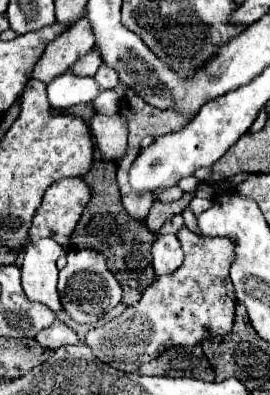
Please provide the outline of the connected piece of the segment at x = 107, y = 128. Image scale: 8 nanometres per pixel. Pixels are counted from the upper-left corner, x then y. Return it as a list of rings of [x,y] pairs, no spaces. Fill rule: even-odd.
[[[96,113],[90,119],[92,135],[98,143],[98,149],[102,151],[104,159],[116,159],[120,161],[126,151],[126,139],[128,139],[128,125],[120,115],[100,115]]]

